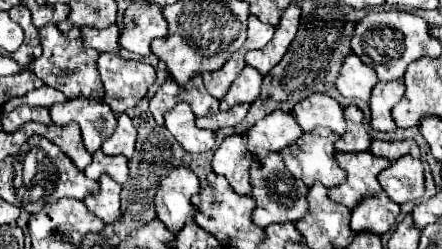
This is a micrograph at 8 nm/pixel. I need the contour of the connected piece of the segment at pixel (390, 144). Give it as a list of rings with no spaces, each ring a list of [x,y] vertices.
[[[374,139],[370,145],[370,153],[378,157],[386,157],[388,161],[396,161],[402,155],[408,155],[416,147],[414,139],[404,139],[404,141],[380,141]]]

